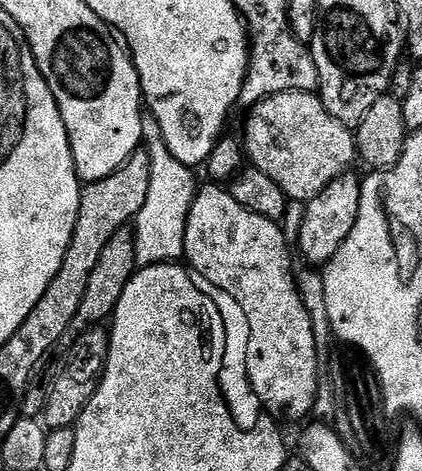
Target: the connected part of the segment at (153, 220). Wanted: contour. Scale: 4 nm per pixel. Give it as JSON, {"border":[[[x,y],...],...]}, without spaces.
{"border":[[[150,131],[144,137],[145,148],[150,148],[150,182],[144,185],[146,198],[140,207],[137,217],[132,222],[134,235],[134,260],[139,266],[164,265],[174,263],[185,254],[184,235],[186,234],[186,220],[190,214],[190,208],[194,202],[196,184],[191,166],[180,163],[168,151],[168,147],[162,142],[162,137],[157,131]]]}

